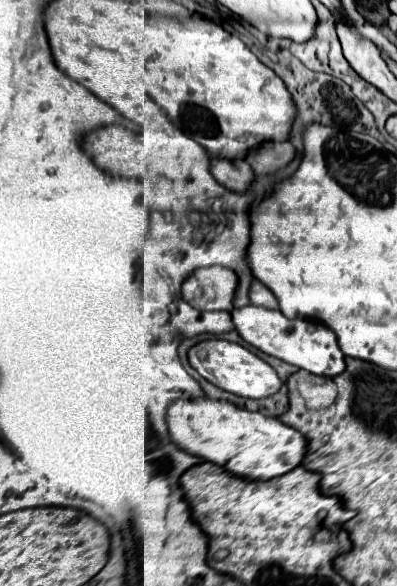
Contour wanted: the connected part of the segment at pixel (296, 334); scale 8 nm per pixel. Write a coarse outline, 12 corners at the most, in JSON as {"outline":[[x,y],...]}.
{"outline":[[246,305],[232,311],[252,347],[314,375],[346,369],[336,333]]}

